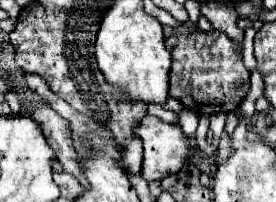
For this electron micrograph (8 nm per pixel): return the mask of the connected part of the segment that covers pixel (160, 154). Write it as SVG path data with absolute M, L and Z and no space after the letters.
M145 116L141 120L139 126L133 128L133 136L143 140L143 166L141 166L141 176L147 182L153 180L163 180L169 174L177 174L181 170L181 166L185 164L185 158L191 156L191 148L189 148L189 138L181 132L181 128L177 124L167 124L161 122L155 116Z

